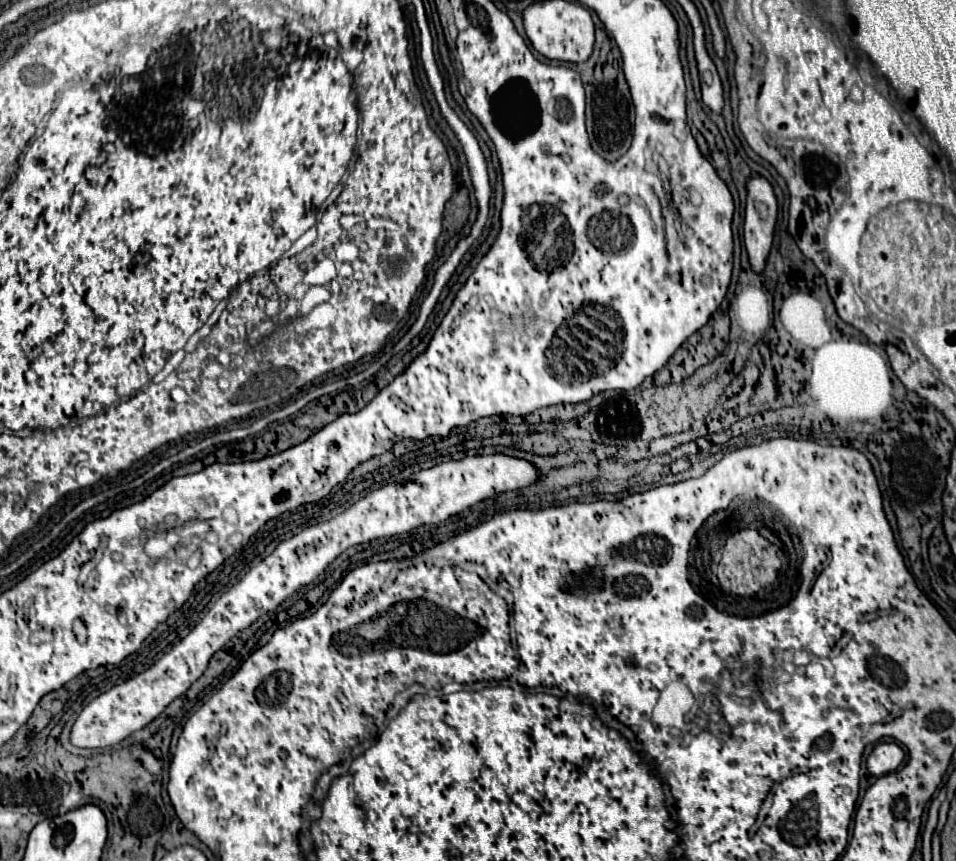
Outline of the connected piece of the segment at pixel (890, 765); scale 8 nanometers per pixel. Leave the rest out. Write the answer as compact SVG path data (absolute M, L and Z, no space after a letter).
M880 743L868 755L866 767L868 767L868 773L882 777L882 775L896 771L902 759L904 759L904 751L896 743Z

